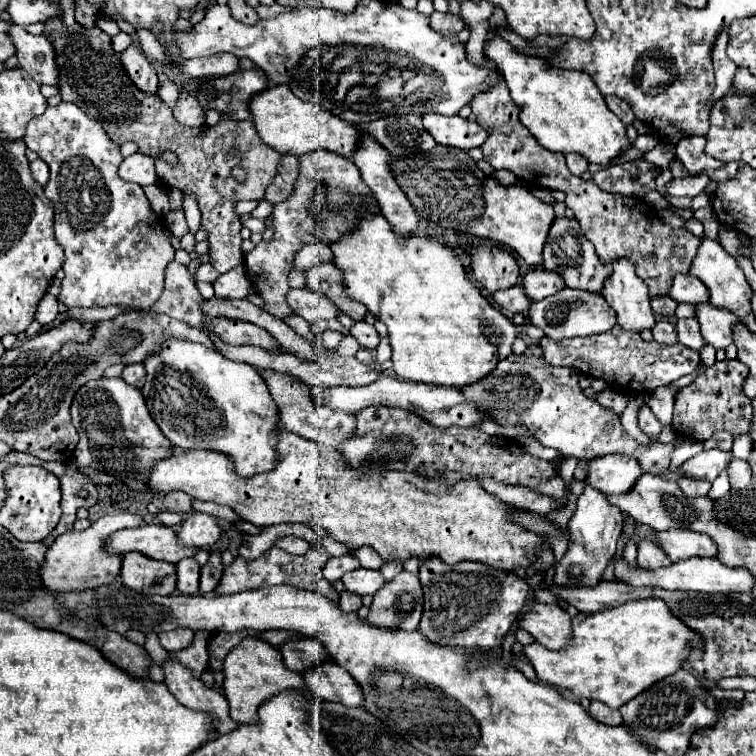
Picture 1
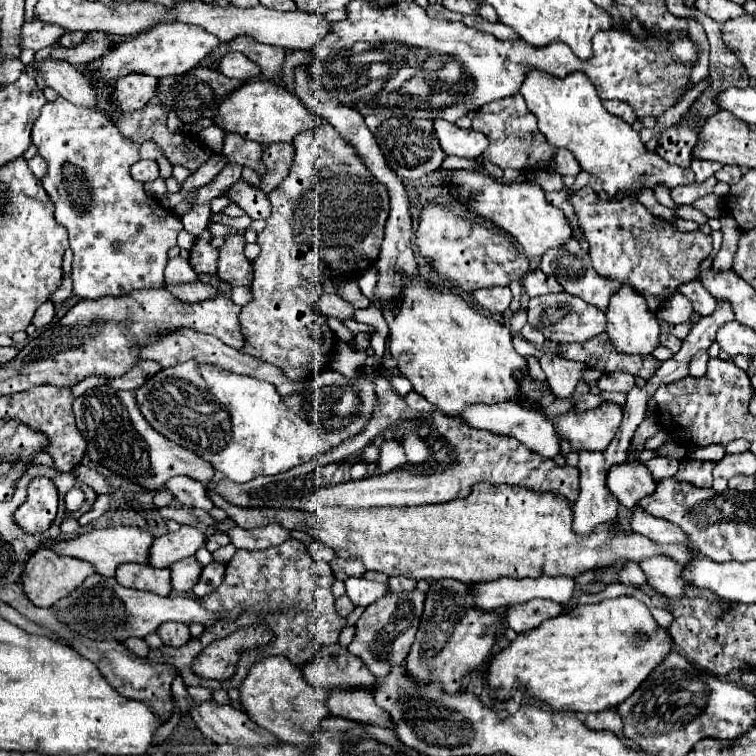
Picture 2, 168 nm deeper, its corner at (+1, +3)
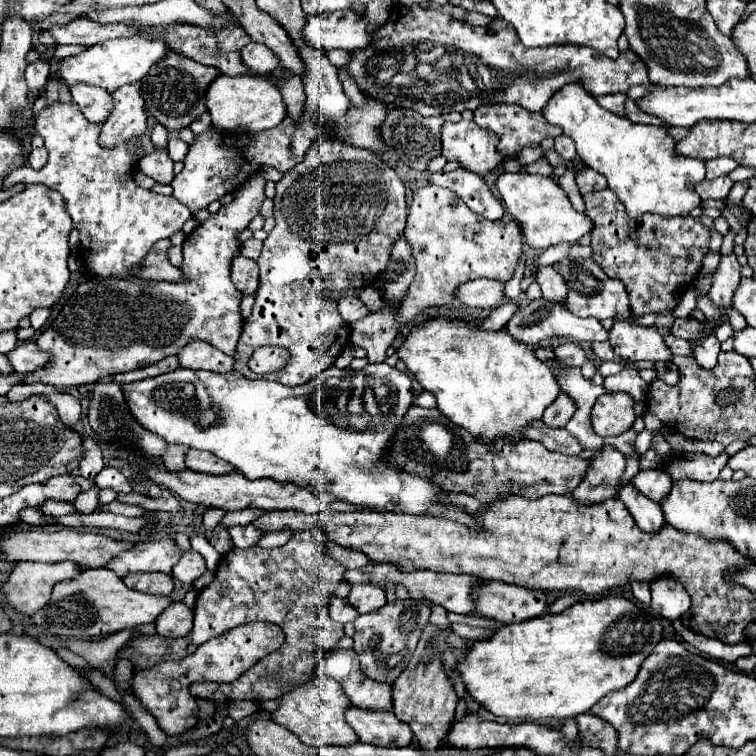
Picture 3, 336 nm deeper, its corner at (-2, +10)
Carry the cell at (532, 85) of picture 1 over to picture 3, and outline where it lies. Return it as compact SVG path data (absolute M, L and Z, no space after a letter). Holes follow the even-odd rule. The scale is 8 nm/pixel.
M577 82L557 90L553 100L545 106L543 116L549 124L561 126L563 132L575 142L577 154L585 166L607 178L609 188L625 204L629 216L639 218L647 212L667 218L687 216L701 204L695 184L705 180L705 162L675 156L675 142L667 134L665 126L633 124L627 118L607 112Z

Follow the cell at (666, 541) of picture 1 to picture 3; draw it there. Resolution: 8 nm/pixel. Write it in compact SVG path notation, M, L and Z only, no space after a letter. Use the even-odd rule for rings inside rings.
M627 484L619 490L619 500L625 504L629 514L635 518L637 526L645 532L657 532L663 526L663 512L661 506L649 498L645 498L633 484Z

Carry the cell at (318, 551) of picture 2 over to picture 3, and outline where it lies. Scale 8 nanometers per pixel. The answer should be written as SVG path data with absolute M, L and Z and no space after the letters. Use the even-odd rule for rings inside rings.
M327 542L327 552L329 552L329 556L337 558L345 568L363 568L363 566L373 564L373 562L369 562L369 558L365 558L365 554L361 554L357 550L349 550L345 546L337 546L335 542Z

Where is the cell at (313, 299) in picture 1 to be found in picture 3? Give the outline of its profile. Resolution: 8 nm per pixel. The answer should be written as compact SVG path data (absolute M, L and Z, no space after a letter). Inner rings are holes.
M345 296L339 300L339 314L343 316L345 322L357 322L365 316L369 316L369 308L357 298L357 296Z

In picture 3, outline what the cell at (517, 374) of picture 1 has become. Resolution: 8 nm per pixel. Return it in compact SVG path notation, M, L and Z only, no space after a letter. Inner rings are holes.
M625 392L615 394L603 394L599 396L597 404L593 406L593 430L605 438L605 436L619 436L621 432L629 430L635 420L633 412L633 398Z

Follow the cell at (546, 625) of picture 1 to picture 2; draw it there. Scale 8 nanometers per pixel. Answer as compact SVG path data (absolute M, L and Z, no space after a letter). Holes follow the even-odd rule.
M534 599L516 607L510 607L506 613L508 627L512 627L516 633L536 629L540 623L558 617L564 611L560 603L548 601L548 599Z

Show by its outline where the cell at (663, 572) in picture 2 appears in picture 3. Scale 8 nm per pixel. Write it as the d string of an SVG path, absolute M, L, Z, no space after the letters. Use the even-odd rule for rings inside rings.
M659 578L651 584L651 608L665 620L675 622L683 618L691 608L691 598L685 592L685 588L671 580L671 578Z

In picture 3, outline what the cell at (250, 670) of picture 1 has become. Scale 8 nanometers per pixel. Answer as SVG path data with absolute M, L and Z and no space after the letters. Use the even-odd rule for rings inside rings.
M315 676L311 682L289 690L279 698L279 704L281 704L279 710L273 712L273 720L285 726L287 730L291 730L293 734L297 734L299 740L309 746L317 746L317 748L349 746L359 742L357 734L345 722L345 716L343 716L345 710L351 708L353 704L347 698L347 694L341 690L341 684L329 676Z

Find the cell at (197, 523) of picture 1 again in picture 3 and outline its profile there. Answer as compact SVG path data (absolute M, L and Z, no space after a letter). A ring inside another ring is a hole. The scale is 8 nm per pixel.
M171 540L161 542L141 542L135 544L131 550L121 552L121 556L113 558L105 568L113 570L119 578L125 578L129 572L165 572L169 574L171 568L179 562L181 550Z

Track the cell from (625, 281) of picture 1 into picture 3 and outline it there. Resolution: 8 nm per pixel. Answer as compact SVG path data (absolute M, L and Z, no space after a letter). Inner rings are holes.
M615 318L615 326L609 332L609 344L613 352L627 362L671 362L673 354L665 346L665 340L657 328L643 328L633 320Z

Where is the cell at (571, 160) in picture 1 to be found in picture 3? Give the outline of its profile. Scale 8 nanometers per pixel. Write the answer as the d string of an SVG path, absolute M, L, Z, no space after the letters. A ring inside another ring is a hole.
M561 134L561 136L555 138L555 150L557 150L557 154L559 154L563 160L573 160L573 156L577 154L573 140L571 140L569 136L565 136L565 134Z

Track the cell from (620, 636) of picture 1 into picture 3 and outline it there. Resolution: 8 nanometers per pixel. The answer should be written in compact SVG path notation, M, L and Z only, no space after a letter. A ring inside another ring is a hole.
M603 596L577 602L561 614L543 614L521 624L501 626L489 640L473 642L469 654L457 662L455 672L469 696L495 716L505 716L515 722L541 722L545 718L563 720L587 712L605 694L631 684L643 660L661 638L663 626L655 616L637 612L637 606L623 596Z

